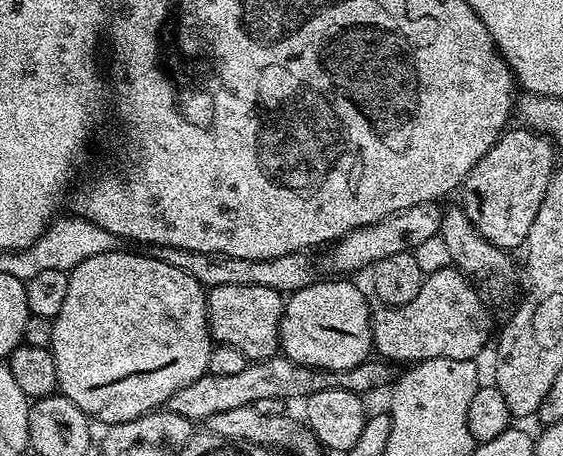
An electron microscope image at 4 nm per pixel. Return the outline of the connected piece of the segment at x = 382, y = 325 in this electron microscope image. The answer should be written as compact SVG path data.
M441 268L423 279L419 292L406 305L379 307L372 316L372 348L383 361L395 365L413 366L420 360L452 358L453 360L474 360L482 352L490 336L490 316L482 305L479 289L457 268Z

